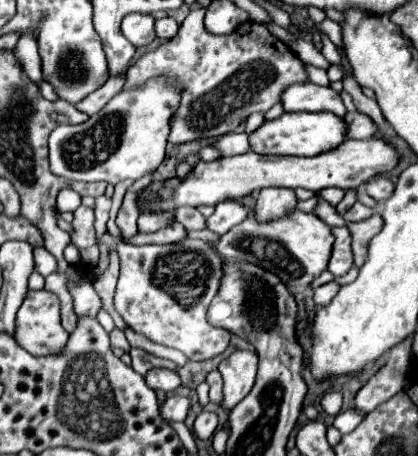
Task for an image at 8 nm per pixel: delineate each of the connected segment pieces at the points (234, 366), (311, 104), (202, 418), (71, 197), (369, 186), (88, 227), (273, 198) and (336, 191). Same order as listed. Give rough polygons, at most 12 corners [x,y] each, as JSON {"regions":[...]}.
{"regions":[[[236,350],[218,366],[220,408],[232,410],[254,386],[258,356]],[[290,84],[280,96],[284,112],[334,112],[346,108],[330,86]],[[210,410],[196,416],[192,432],[208,440],[218,428],[218,416]],[[60,190],[58,212],[74,212],[81,196],[74,190]],[[388,178],[368,180],[364,184],[374,200],[386,200],[394,184]],[[80,206],[72,220],[72,244],[96,244],[94,210]],[[290,188],[258,192],[258,220],[276,220],[296,208]],[[326,188],[320,192],[332,206],[344,198],[342,188]]]}

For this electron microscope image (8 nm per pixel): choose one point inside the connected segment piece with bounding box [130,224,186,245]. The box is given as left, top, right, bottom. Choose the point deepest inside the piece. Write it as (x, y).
(171, 234)

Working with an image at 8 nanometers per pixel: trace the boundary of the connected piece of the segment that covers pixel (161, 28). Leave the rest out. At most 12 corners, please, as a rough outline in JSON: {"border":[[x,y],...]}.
{"border":[[170,16],[154,24],[160,40],[170,40],[178,32],[178,22]]}

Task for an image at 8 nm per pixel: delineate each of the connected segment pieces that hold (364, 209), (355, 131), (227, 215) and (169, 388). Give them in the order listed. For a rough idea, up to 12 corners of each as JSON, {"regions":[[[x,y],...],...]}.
{"regions":[[[356,202],[348,212],[348,222],[360,222],[370,218],[372,208]],[[348,112],[348,138],[370,138],[378,134],[372,118]],[[232,200],[216,204],[206,228],[222,236],[248,214]],[[154,368],[144,376],[152,390],[174,392],[180,376],[174,370]]]}

